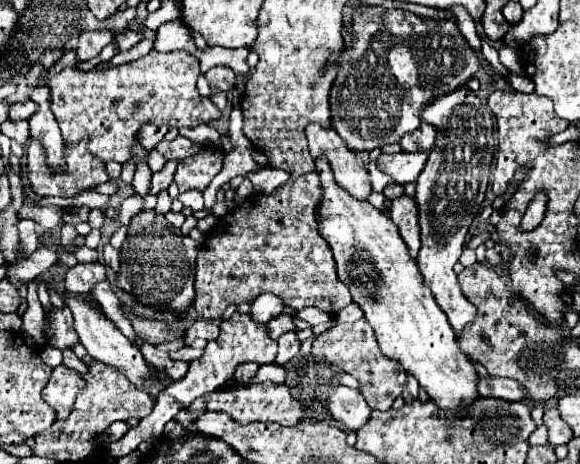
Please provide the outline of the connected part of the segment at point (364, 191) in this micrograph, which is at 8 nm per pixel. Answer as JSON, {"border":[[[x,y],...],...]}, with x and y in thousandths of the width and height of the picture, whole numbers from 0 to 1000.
{"border":[[[533,267],[526,276],[526,293],[533,302],[533,328],[540,341],[564,336],[581,397],[595,405],[609,427],[633,431],[643,409],[626,341],[609,328],[571,276],[564,280],[550,267]]]}

